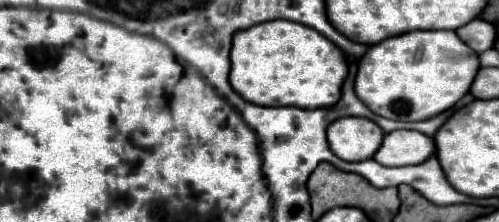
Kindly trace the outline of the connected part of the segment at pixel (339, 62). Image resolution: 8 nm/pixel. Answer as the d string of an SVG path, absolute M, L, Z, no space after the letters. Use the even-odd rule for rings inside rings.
M271 20L233 34L229 82L233 90L251 104L329 108L341 98L345 78L345 54L323 34L317 34L317 30L305 24Z

